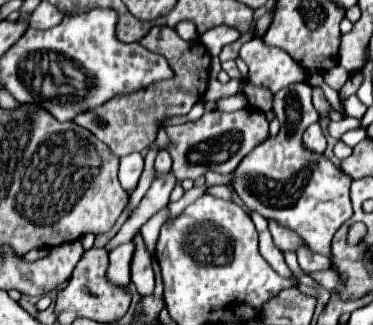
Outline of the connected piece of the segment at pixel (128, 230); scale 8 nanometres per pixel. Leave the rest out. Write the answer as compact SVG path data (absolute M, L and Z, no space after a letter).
M169 171L167 175L159 175L159 177L153 181L153 185L151 185L151 189L147 191L147 195L143 197L143 201L139 203L137 211L129 217L129 221L125 221L125 225L123 225L123 227L119 229L119 233L105 245L105 249L107 249L107 251L113 251L113 247L119 247L119 245L131 241L131 237L141 229L141 225L143 225L149 217L153 217L159 209L163 209L163 207L169 203L169 195L171 195L175 183L177 183L177 179L173 179L173 173L171 173L171 171Z

